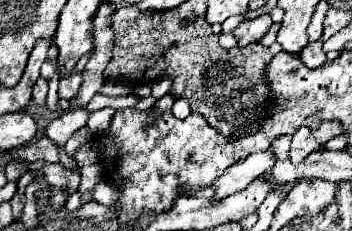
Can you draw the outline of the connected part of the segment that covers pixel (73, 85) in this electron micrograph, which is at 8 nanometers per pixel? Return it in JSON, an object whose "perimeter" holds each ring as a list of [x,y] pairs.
{"perimeter":[[[73,70],[71,74],[59,80],[59,98],[65,98],[65,100],[75,98],[75,94],[79,92],[79,86],[81,86],[81,72]]]}

